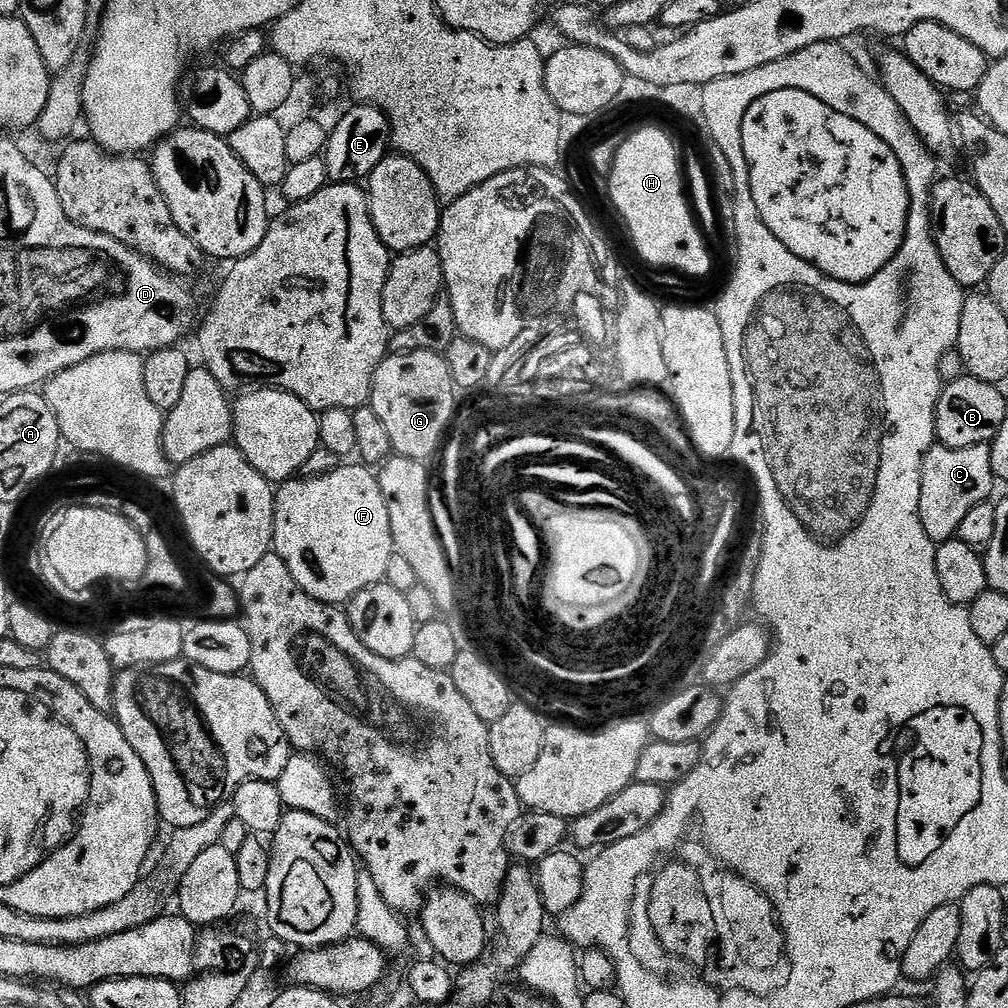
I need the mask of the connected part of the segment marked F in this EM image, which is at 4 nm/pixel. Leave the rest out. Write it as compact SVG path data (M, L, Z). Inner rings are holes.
M345 463L330 474L285 480L275 489L273 549L294 574L294 582L323 604L347 605L362 590L381 583L394 554L390 510L386 510L377 473L363 463L355 463Z

